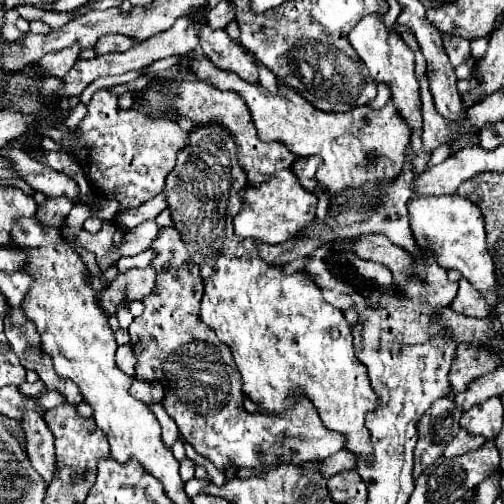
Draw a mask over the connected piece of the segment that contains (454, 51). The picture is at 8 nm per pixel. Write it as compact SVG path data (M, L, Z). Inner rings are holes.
M445 36L443 40L445 40L443 42L445 52L447 52L453 68L457 68L461 62L465 62L469 58L469 40L453 38L453 36Z

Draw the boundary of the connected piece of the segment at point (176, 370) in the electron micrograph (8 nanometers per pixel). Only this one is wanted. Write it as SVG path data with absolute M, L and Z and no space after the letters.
M163 228L153 244L153 252L157 252L157 256L151 266L157 270L155 290L159 294L145 298L145 312L129 326L131 348L139 360L135 378L159 380L163 384L163 408L195 452L213 462L221 472L231 464L241 470L271 468L275 464L305 464L313 460L321 462L339 452L345 438L327 430L305 398L299 398L295 410L291 410L291 418L267 418L263 414L245 412L241 376L231 350L225 344L211 342L215 332L199 318L203 280L179 232L175 228Z

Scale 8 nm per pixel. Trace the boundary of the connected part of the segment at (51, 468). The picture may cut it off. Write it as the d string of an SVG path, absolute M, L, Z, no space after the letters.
M23 410L21 430L25 432L25 452L33 464L33 468L49 482L55 476L55 446L53 434L49 432L43 416L35 410Z

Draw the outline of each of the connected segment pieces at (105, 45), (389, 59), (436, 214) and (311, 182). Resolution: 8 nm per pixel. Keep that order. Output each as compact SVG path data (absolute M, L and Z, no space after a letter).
M109 34L109 36L103 36L101 40L97 40L97 44L93 48L95 48L95 54L101 56L101 54L109 54L109 52L125 52L125 50L133 48L133 44L135 44L135 40L129 36Z
M369 14L359 20L359 24L347 34L349 44L355 48L359 58L365 62L365 66L371 72L371 78L375 82L387 82L391 88L391 102L395 108L401 112L401 116L407 120L409 126L413 126L413 136L411 136L411 148L415 150L417 158L413 160L413 170L425 172L429 152L421 152L421 96L419 96L419 82L415 78L415 54L411 48L403 42L403 38L395 32L391 32L379 14Z
M459 194L451 196L429 196L429 198L413 198L409 202L409 220L415 240L421 246L429 246L437 252L437 262L447 270L459 270L463 278L471 282L471 286L485 296L491 314L495 314L495 306L499 302L497 294L497 280L491 254L485 246L485 228L481 212Z
M309 156L309 158L297 158L291 168L293 174L297 176L297 180L301 180L301 186L309 192L315 192L315 188L317 188L317 178L315 178L317 164L321 164L321 158Z

